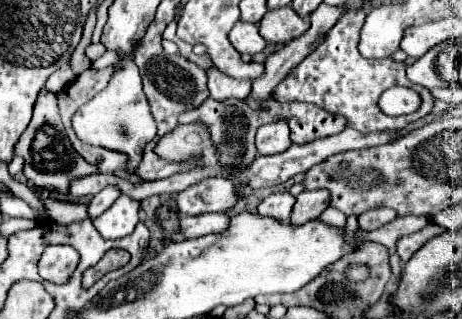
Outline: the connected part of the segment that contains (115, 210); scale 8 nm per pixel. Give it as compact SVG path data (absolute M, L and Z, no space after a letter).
M123 194L113 202L113 206L107 212L103 212L97 220L93 220L99 234L109 240L117 240L131 234L137 222L139 222L139 202Z

